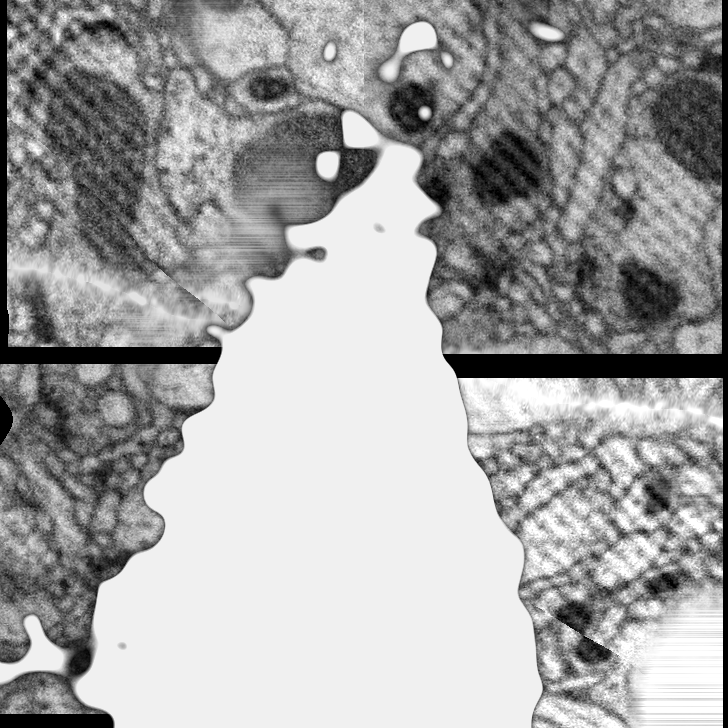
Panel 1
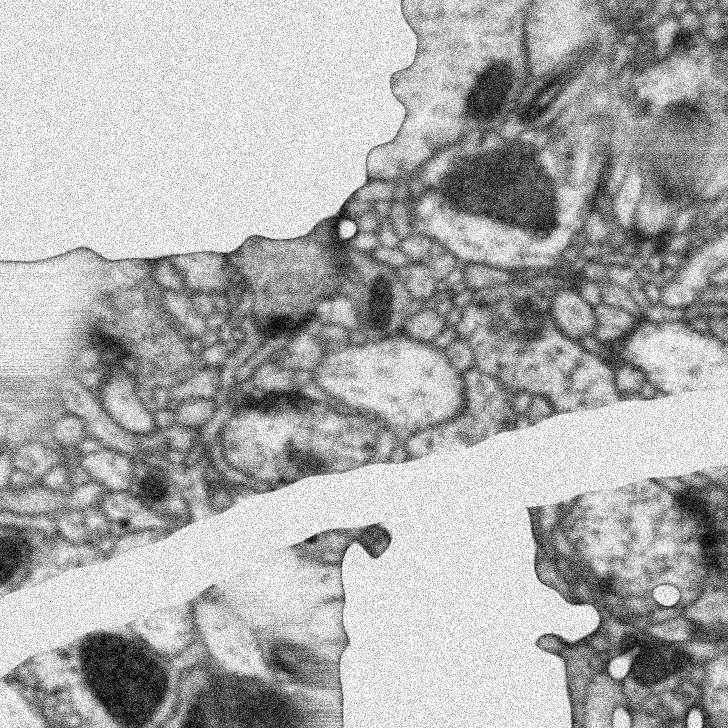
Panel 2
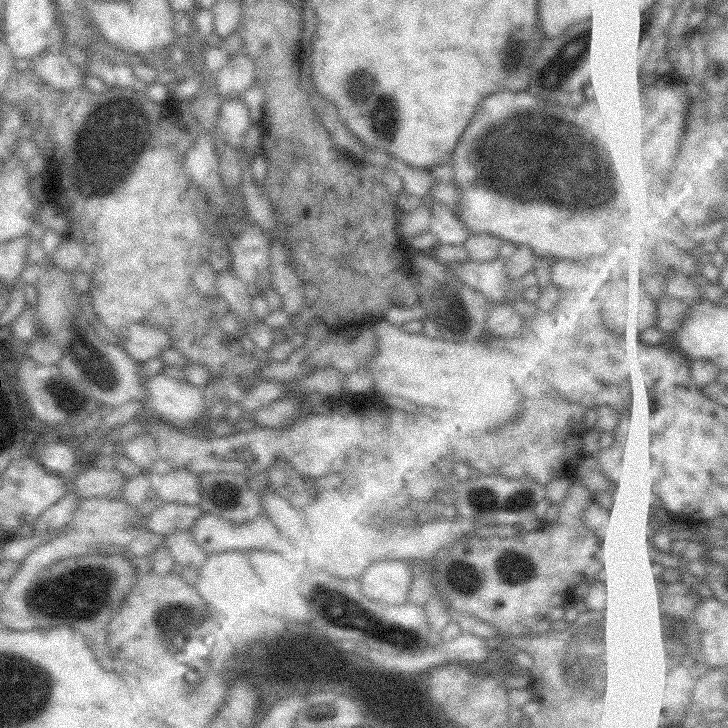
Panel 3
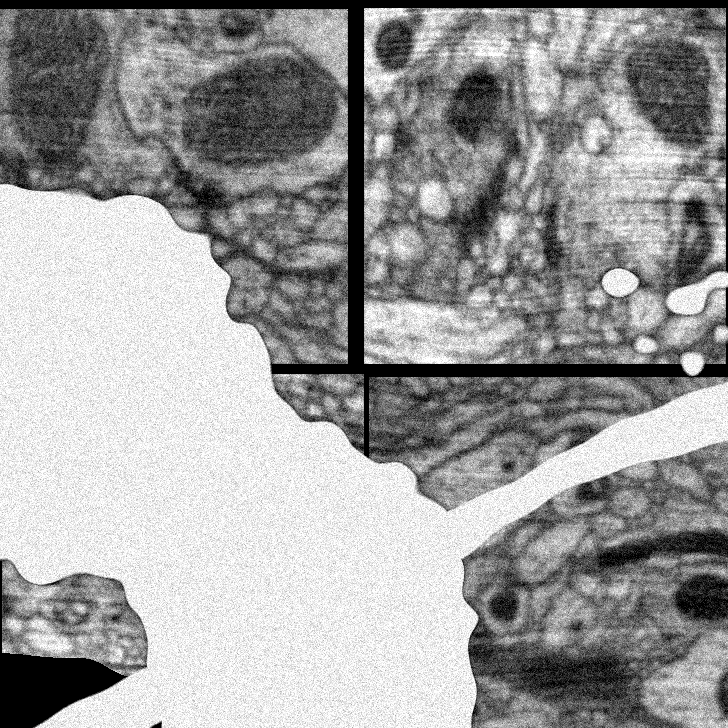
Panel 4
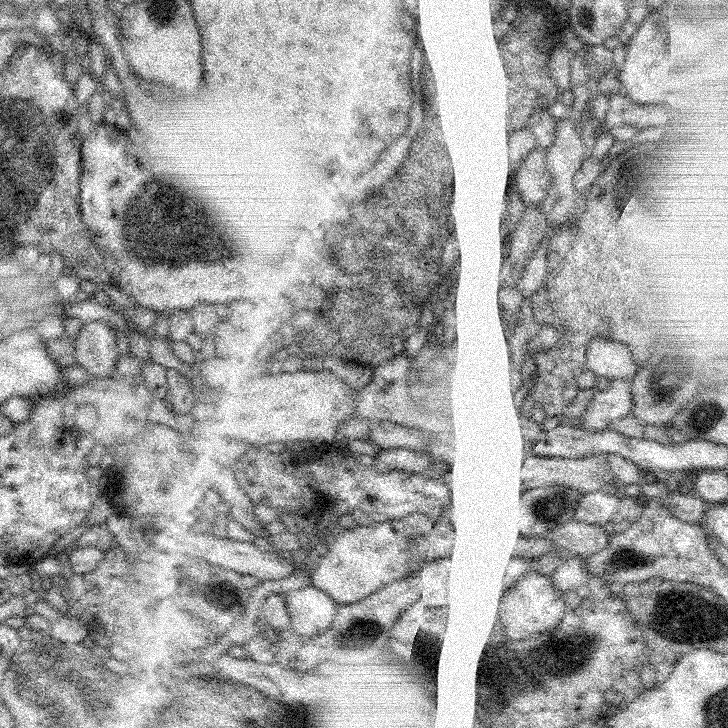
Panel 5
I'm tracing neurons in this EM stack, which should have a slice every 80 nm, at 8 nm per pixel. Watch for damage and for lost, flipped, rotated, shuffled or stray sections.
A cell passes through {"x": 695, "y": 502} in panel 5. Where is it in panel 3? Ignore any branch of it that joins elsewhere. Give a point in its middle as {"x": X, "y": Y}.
{"x": 92, "y": 483}

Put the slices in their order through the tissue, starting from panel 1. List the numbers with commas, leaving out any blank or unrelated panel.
1, 4, 5, 3, 2

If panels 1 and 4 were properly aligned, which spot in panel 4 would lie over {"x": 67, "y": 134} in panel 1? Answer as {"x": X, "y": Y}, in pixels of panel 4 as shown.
{"x": 30, "y": 50}

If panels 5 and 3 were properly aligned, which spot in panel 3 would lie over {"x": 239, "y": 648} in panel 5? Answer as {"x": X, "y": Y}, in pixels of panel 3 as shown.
{"x": 451, "y": 629}

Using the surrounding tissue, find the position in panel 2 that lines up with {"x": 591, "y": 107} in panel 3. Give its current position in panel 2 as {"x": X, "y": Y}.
{"x": 552, "y": 145}

